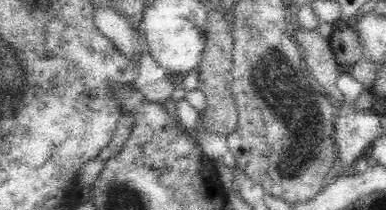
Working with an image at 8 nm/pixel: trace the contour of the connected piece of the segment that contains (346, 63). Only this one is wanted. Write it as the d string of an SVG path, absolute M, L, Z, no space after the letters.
M342 17L333 23L328 41L335 63L343 68L342 73L345 76L356 63L364 60L362 42L360 42L355 26Z

